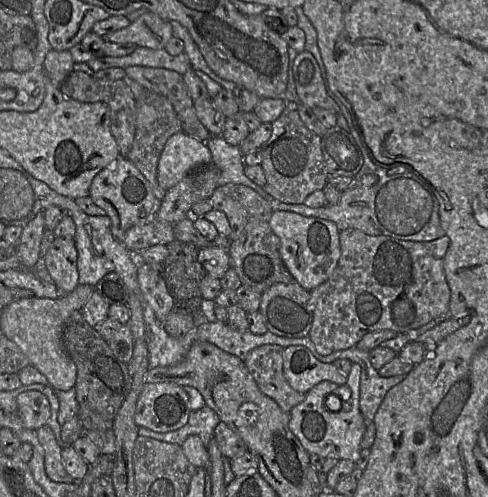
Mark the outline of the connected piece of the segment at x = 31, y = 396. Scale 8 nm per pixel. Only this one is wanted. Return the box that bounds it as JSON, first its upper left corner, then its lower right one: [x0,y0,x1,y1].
[17,391,51,430]

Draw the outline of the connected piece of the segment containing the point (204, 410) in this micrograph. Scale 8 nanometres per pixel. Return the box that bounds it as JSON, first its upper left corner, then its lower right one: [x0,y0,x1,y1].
[138,406,221,450]

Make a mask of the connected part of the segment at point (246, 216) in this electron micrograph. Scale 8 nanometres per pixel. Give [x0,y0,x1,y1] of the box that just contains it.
[210,183,273,241]

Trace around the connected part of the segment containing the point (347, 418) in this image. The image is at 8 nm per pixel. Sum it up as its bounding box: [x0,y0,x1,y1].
[289,363,367,463]

